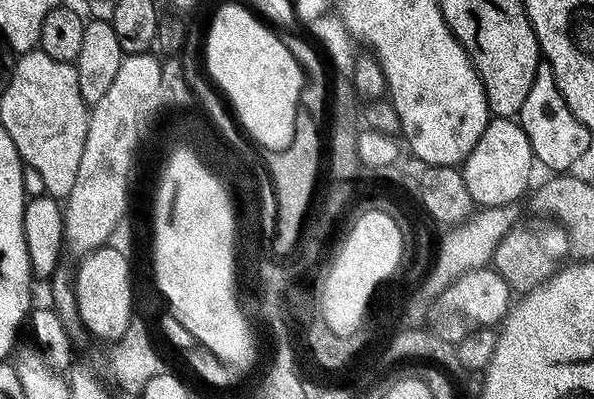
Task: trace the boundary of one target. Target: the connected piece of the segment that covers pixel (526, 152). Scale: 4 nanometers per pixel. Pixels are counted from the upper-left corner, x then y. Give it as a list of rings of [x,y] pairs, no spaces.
[[[494,118],[487,122],[480,140],[476,140],[476,148],[472,148],[466,161],[462,163],[460,171],[463,176],[464,184],[467,185],[471,198],[479,207],[482,208],[506,208],[514,202],[530,186],[530,173],[536,170],[532,144],[528,144],[528,136],[524,128],[518,125],[513,118]]]

